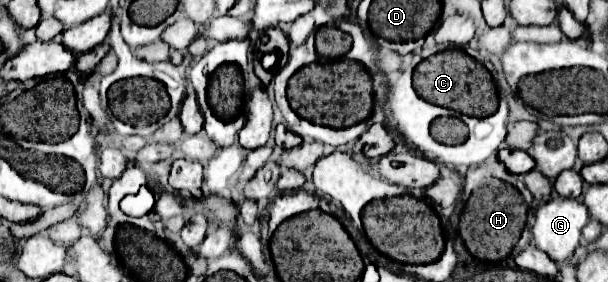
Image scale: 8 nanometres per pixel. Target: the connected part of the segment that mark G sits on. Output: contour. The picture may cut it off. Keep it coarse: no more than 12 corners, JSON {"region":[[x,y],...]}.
{"region":[[577,198],[535,210],[533,242],[551,260],[573,256],[589,222]]}

